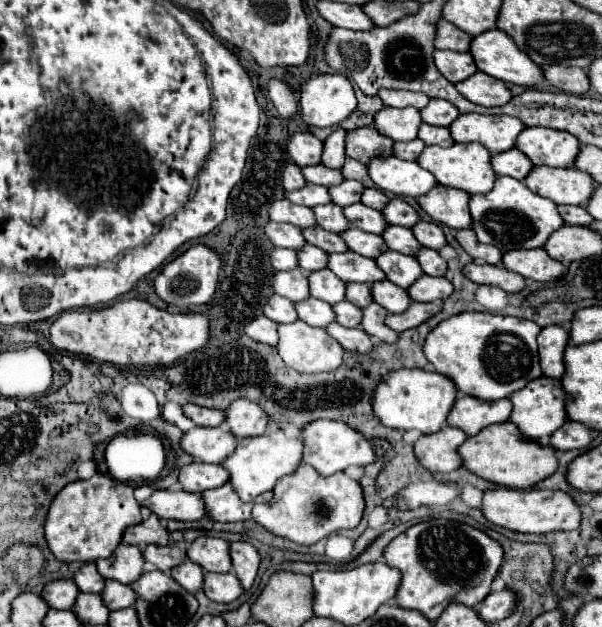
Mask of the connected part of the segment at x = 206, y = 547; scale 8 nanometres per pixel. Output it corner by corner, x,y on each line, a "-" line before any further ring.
200,536
188,548
188,558
200,564
208,572
230,572
230,542
222,538

